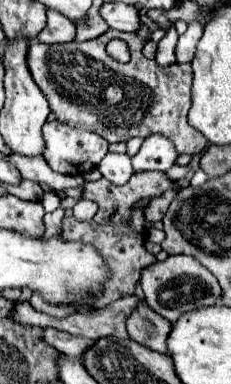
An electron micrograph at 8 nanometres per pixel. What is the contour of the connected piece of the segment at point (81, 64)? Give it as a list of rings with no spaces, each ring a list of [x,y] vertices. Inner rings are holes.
[[[109,30],[87,42],[67,44],[41,44],[33,38],[29,42],[27,64],[59,122],[95,132],[107,142],[127,142],[135,136],[147,138],[151,134],[163,134],[175,142],[177,154],[195,156],[205,150],[207,140],[187,124],[193,70],[189,64],[171,64],[169,68],[157,66],[155,60],[143,55],[142,48],[147,41],[137,32],[119,30]],[[113,38],[129,46],[129,64],[121,64],[107,54],[105,46]]]

